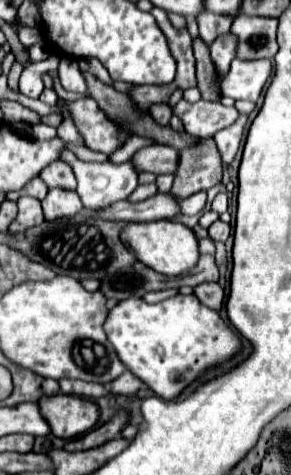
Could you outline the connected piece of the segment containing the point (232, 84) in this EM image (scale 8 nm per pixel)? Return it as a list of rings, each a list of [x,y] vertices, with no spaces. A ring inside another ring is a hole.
[[[233,59],[223,79],[223,93],[231,99],[257,101],[271,75],[269,59]]]

